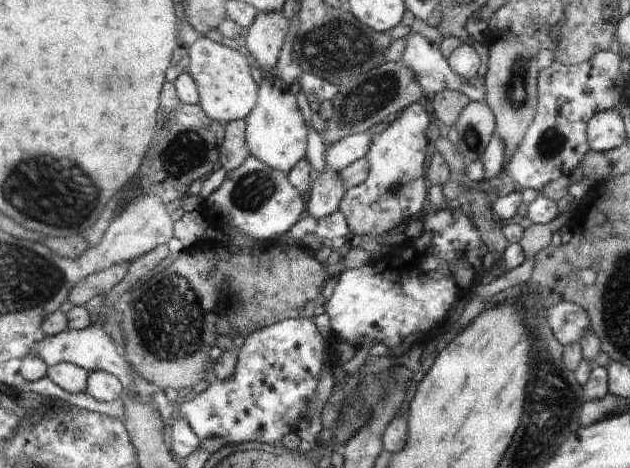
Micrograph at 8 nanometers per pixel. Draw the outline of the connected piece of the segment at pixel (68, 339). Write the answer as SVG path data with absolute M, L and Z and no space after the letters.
M93 325L84 330L66 329L64 332L53 336L42 335L35 347L31 349L31 357L44 359L45 363L50 367L55 367L59 363L69 362L84 367L90 372L99 370L108 371L119 377L126 391L141 393L141 399L147 401L147 403L153 400L153 394L157 385L143 376L139 377L137 375L135 377L135 371L129 365L128 358L118 350L115 340L107 334L107 331L102 326L96 327Z

